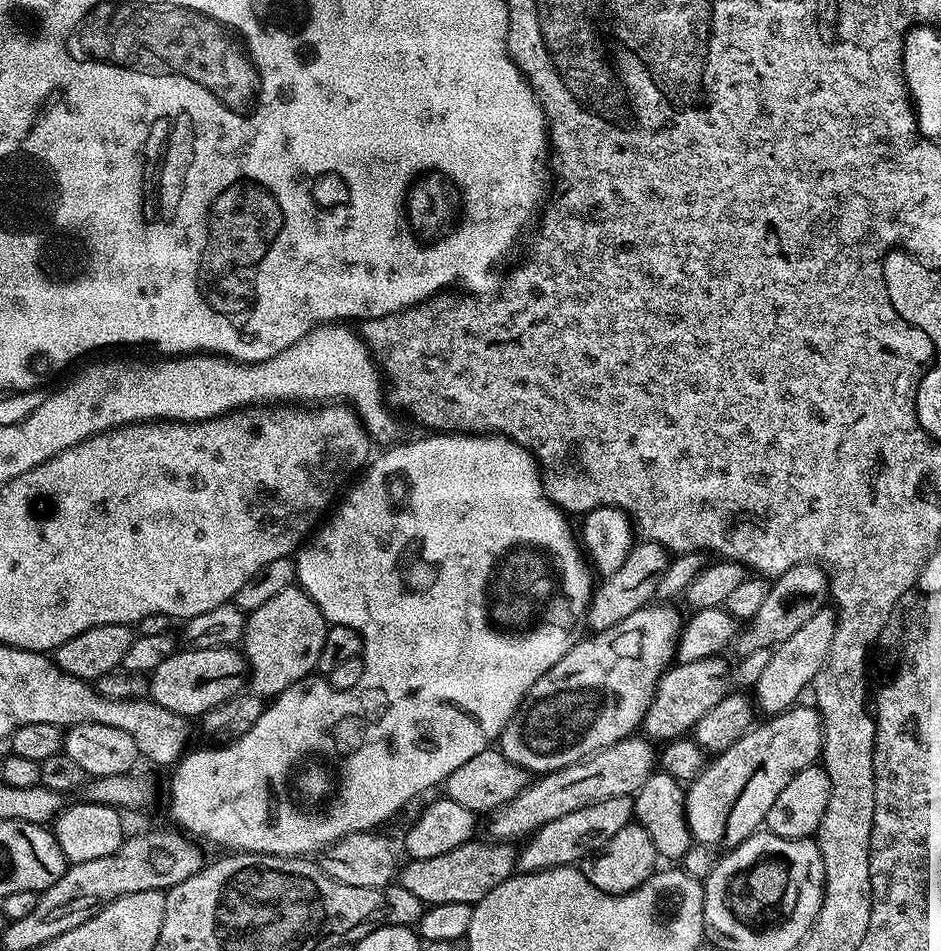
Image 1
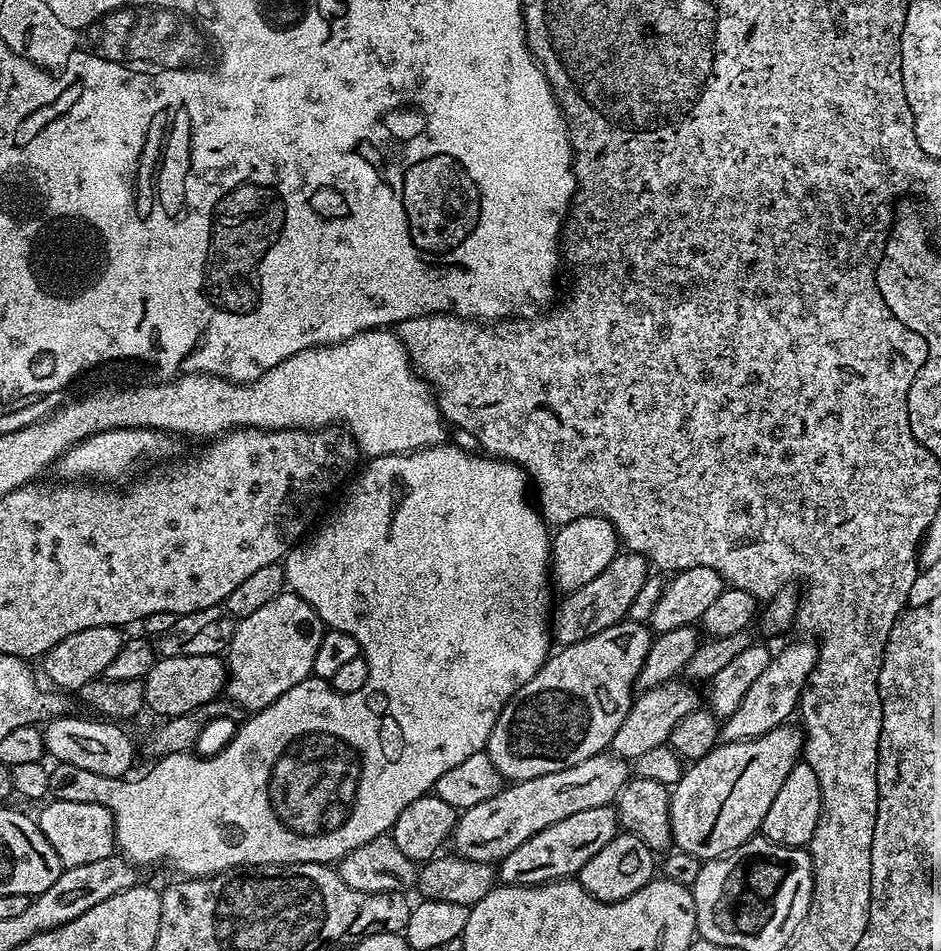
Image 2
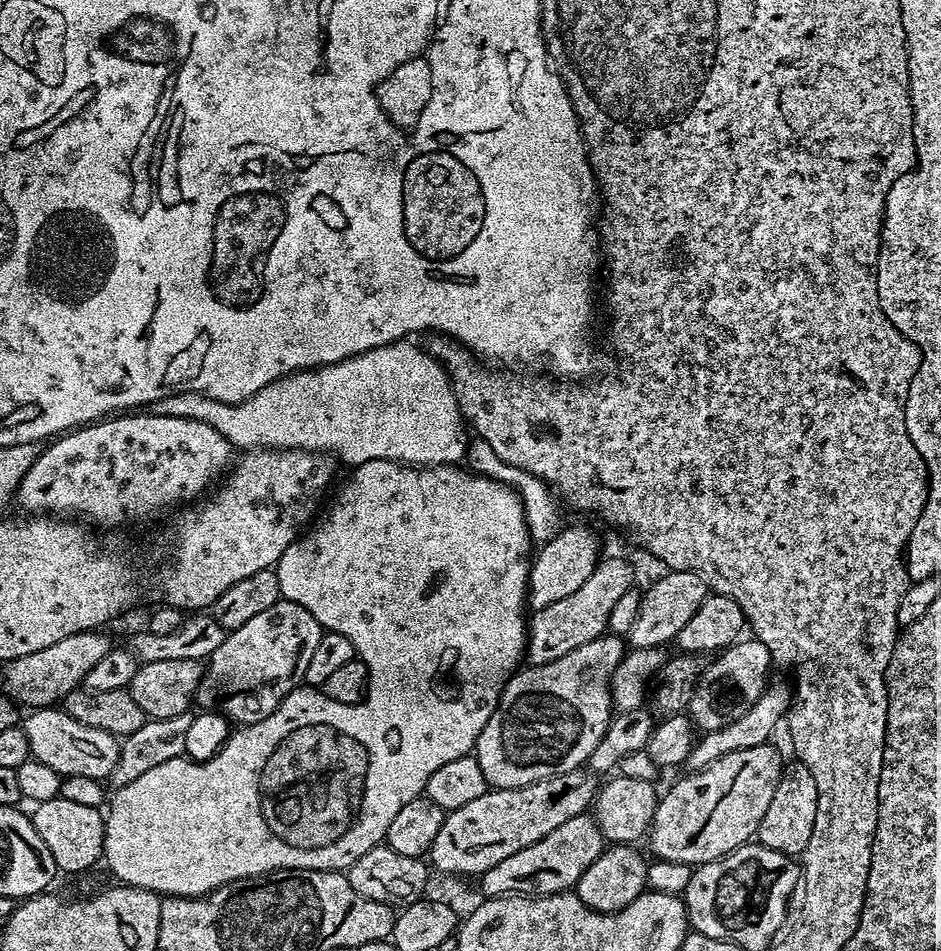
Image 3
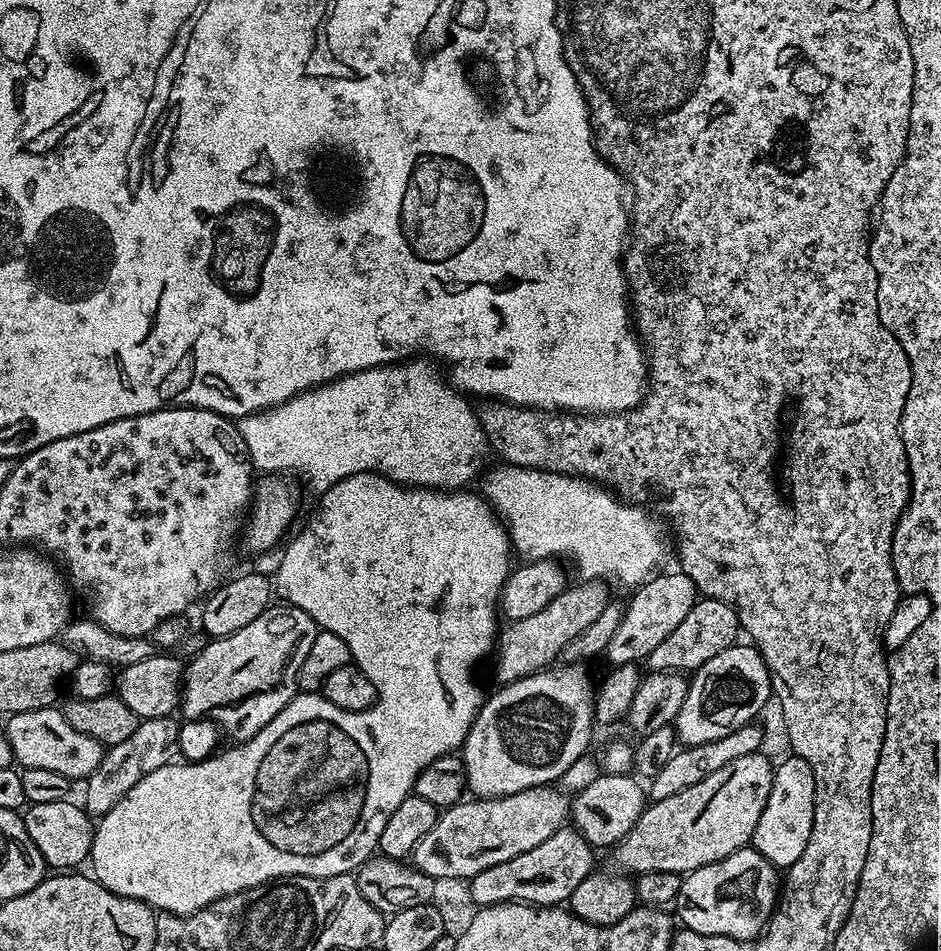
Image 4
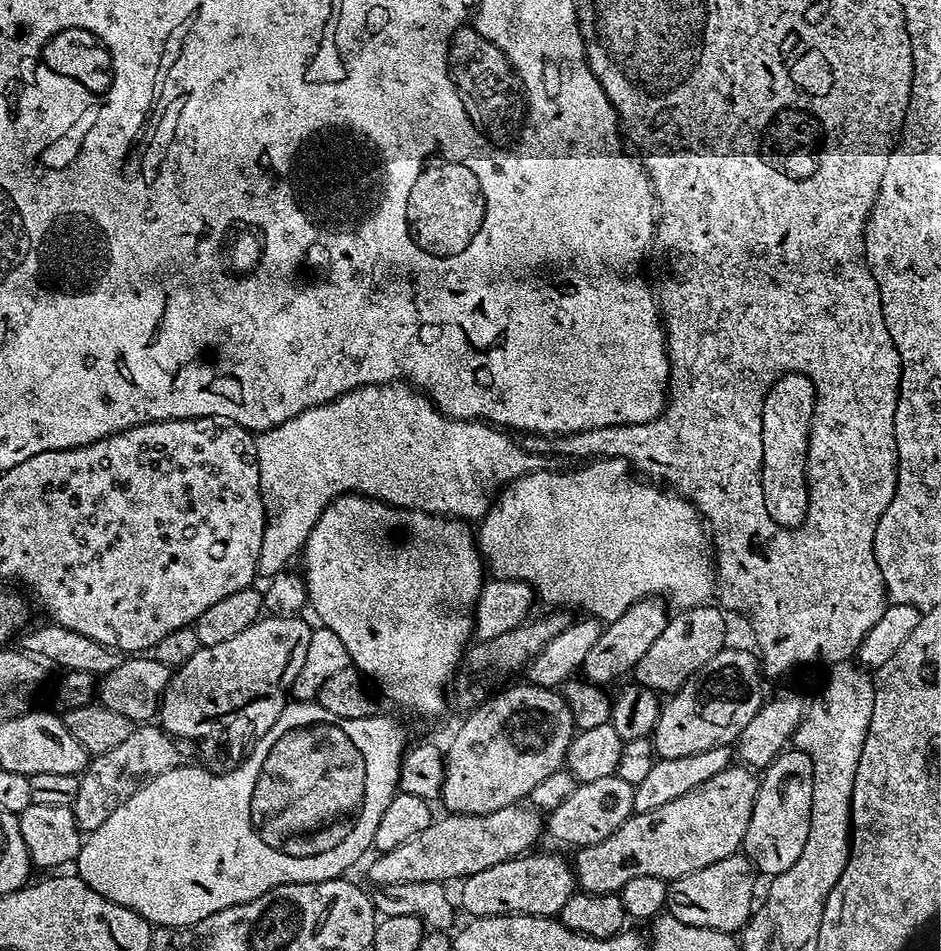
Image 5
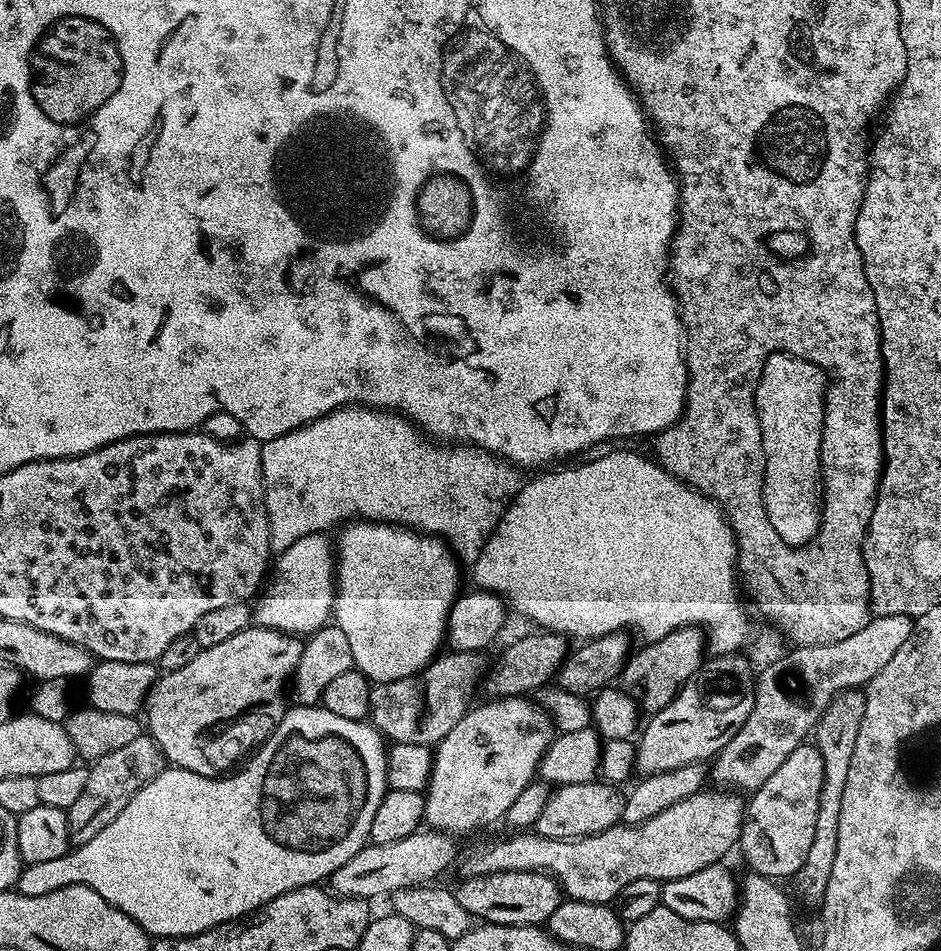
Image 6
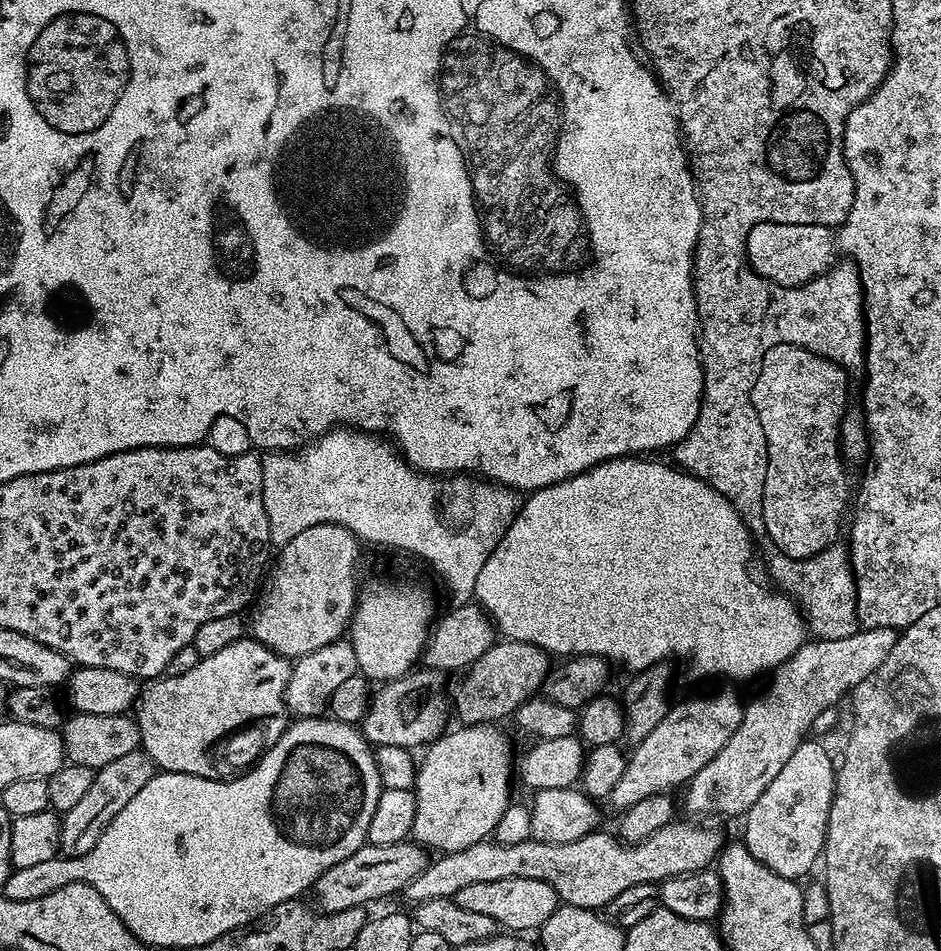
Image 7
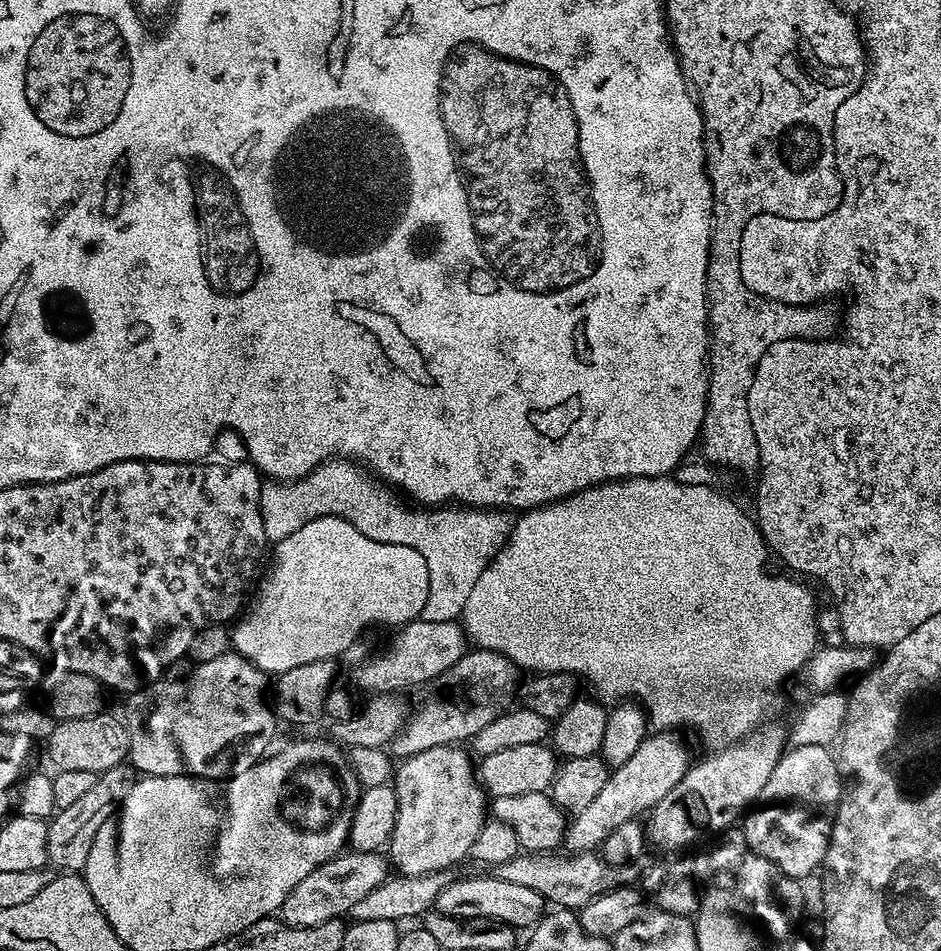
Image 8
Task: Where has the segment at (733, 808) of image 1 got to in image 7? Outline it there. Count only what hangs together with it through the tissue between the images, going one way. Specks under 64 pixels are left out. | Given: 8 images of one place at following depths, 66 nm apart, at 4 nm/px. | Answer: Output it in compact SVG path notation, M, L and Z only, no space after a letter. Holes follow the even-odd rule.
M671 822L662 826L654 834L637 844L625 844L623 840L612 836L605 830L597 830L578 838L574 842L538 842L531 838L513 844L497 844L489 838L482 842L474 842L474 846L466 846L466 850L446 852L437 855L418 874L418 878L410 881L402 891L403 898L412 900L413 905L430 902L430 898L446 898L451 900L462 890L462 886L475 886L477 882L502 882L502 878L538 878L538 882L546 882L554 886L557 897L570 906L595 908L604 910L622 890L627 890L640 883L651 884L669 880L671 876L684 876L688 872L703 872L708 864L717 859L722 851L722 839L712 828L703 828L700 824L678 824Z

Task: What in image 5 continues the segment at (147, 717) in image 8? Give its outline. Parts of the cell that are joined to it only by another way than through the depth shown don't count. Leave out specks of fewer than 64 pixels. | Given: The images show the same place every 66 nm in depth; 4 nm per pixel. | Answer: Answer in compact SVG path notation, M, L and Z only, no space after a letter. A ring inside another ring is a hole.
M264 614L246 626L242 634L229 638L227 642L200 647L186 663L173 671L160 699L159 726L177 741L197 740L204 747L205 754L214 763L221 764L221 769L231 770L241 764L290 703L292 683L298 678L298 670L302 670L313 630L313 625L307 624L302 617L300 614Z

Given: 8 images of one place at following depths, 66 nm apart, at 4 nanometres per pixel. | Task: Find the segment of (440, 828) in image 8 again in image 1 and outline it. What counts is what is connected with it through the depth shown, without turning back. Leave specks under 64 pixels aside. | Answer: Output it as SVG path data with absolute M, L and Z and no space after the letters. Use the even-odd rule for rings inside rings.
M672 606L652 607L638 609L630 614L630 618L622 618L618 626L610 626L610 630L588 634L585 640L584 637L577 639L566 655L558 658L558 662L554 662L550 670L537 678L510 722L506 722L498 741L498 751L510 763L529 774L553 772L584 760L619 740L629 739L635 733L632 731L641 727L656 683L669 665L682 627L681 618L676 617L674 609L668 608Z

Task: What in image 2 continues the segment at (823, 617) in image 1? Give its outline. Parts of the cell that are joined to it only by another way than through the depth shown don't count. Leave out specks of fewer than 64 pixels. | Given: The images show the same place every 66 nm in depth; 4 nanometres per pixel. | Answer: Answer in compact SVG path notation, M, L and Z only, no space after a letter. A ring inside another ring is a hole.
M808 640L792 642L786 645L779 653L776 652L771 657L766 670L761 672L758 679L752 683L752 687L748 689L748 693L744 696L740 707L721 723L720 740L723 743L752 740L754 737L760 737L762 734L769 733L774 728L785 725L789 721L787 719L791 715L793 717L799 707L800 696L808 684L808 678L817 664L818 656L819 645L815 641L810 642Z

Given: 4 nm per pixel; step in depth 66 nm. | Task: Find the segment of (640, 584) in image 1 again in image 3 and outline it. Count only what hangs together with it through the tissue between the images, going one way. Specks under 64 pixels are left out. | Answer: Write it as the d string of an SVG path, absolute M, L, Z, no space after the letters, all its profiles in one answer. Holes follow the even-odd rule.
M612 556L601 559L596 565L594 574L574 590L574 594L562 598L559 602L550 602L550 606L535 609L527 621L528 643L526 660L529 665L554 662L554 658L562 658L562 654L570 654L570 650L578 650L578 646L586 646L586 642L594 642L594 638L605 635L610 614L614 606L626 594L626 590L634 587L632 568L624 560Z

